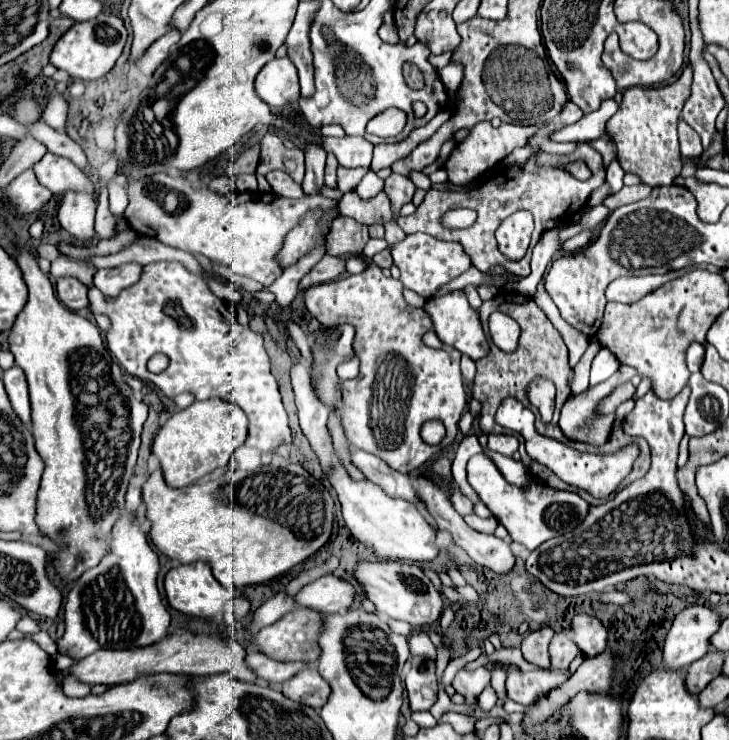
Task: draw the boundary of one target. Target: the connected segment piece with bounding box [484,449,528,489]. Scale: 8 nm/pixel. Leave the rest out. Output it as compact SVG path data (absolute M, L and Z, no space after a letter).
M484 449L484 453L486 455L490 455L490 459L496 463L496 467L502 471L502 475L504 475L504 479L506 481L510 481L510 483L514 483L516 487L528 487L528 471L526 471L526 467L520 463L520 461L514 461L512 457L500 457L498 453L494 455L492 451L488 451L488 449Z

